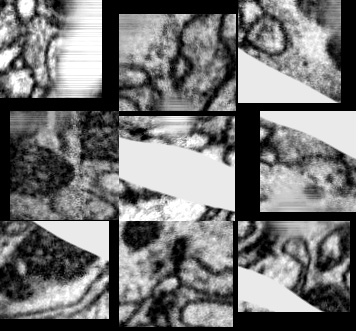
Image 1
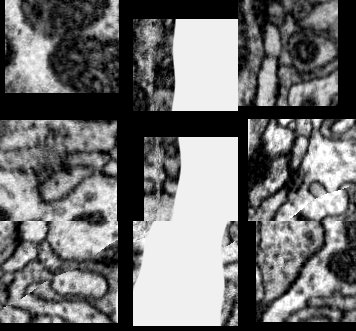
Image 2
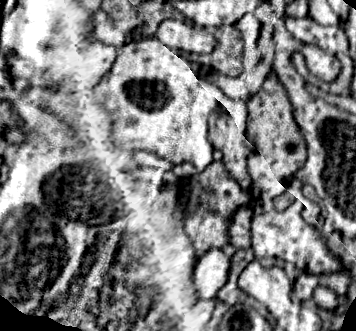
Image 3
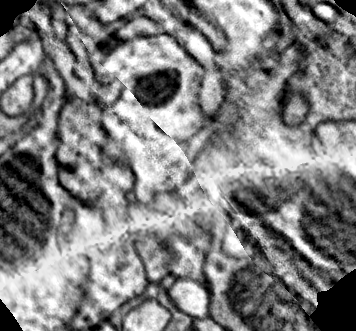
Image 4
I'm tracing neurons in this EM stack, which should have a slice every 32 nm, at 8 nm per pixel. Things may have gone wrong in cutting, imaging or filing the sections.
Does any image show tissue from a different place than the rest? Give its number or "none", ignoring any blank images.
none

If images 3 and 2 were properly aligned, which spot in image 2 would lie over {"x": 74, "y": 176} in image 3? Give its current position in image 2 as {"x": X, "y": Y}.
{"x": 79, "y": 80}

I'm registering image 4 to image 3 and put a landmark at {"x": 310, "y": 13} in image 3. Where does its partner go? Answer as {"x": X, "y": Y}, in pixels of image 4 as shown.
{"x": 14, "y": 44}

